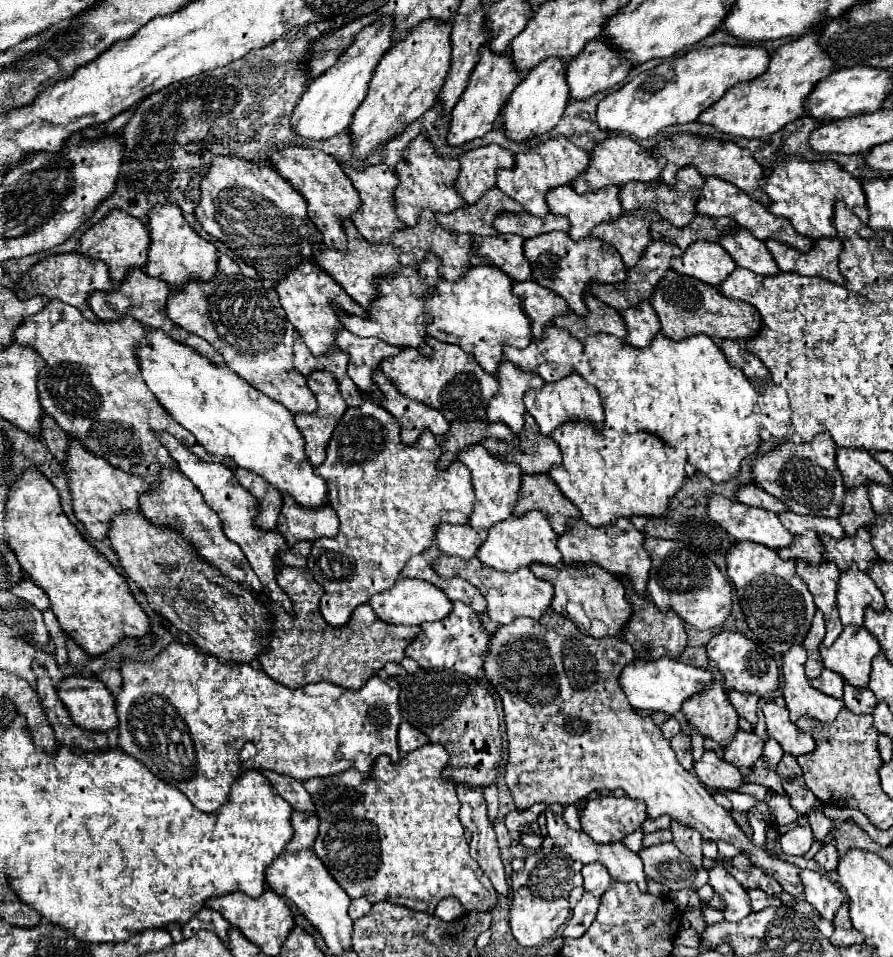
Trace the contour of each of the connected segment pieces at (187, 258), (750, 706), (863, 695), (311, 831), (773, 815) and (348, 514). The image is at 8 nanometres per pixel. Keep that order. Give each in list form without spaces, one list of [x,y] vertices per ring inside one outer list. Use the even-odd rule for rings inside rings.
[[[160,204],[154,210],[148,210],[148,234],[150,234],[150,248],[148,248],[148,264],[144,272],[148,276],[160,278],[174,288],[182,288],[190,278],[196,280],[212,280],[216,274],[218,250],[212,242],[204,240],[188,226],[182,216],[182,210],[176,204]]]
[[[730,690],[728,698],[736,708],[738,716],[744,716],[750,724],[756,724],[756,706],[758,706],[756,694],[738,694],[736,690]]]
[[[848,682],[844,684],[844,704],[848,706],[848,710],[852,710],[854,714],[870,714],[876,706],[876,696],[872,694],[872,690],[856,690],[852,686],[848,686]]]
[[[294,810],[292,828],[294,828],[294,836],[292,836],[292,842],[288,842],[286,850],[298,852],[304,848],[312,848],[312,842],[316,840],[316,830],[318,830],[318,818],[314,814]]]
[[[768,790],[766,804],[770,810],[770,820],[776,826],[786,826],[786,824],[792,824],[800,818],[800,814],[796,814],[796,810],[792,810],[788,798],[782,794],[776,794],[774,790]]]
[[[370,400],[344,412],[328,442],[326,460],[314,472],[326,480],[328,502],[340,518],[338,534],[334,538],[314,540],[308,554],[308,572],[324,588],[320,612],[332,626],[344,626],[356,606],[388,590],[392,582],[398,580],[408,558],[422,554],[422,550],[430,546],[436,524],[466,524],[474,504],[470,470],[460,460],[454,460],[446,470],[438,470],[432,462],[422,460],[420,442],[416,442],[416,446],[404,446],[400,442],[400,424],[396,418]]]

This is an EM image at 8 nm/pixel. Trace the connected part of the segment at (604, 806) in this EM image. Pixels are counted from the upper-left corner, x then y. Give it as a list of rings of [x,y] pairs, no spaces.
[[[598,796],[588,800],[580,812],[582,830],[598,844],[622,840],[630,832],[638,830],[644,820],[644,802],[628,796]]]

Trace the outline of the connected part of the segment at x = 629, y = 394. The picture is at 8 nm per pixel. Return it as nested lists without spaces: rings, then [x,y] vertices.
[[[592,334],[584,342],[584,356],[586,368],[582,376],[600,392],[604,402],[606,418],[602,434],[606,438],[612,438],[620,430],[644,430],[656,434],[666,444],[688,450],[688,460],[692,462],[692,466],[706,474],[712,482],[724,482],[728,478],[734,478],[740,472],[740,462],[756,452],[760,442],[760,394],[757,386],[752,384],[756,382],[756,378],[750,380],[740,374],[740,370],[736,370],[736,366],[728,362],[726,354],[710,336],[696,334],[692,338],[674,342],[664,334],[658,334],[650,346],[636,348],[610,334]]]

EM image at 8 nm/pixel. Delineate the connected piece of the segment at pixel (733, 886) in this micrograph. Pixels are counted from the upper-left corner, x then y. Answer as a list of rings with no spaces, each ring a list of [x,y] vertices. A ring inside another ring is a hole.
[[[714,860],[714,866],[708,870],[708,874],[710,874],[710,886],[728,904],[728,908],[724,910],[724,918],[726,920],[746,918],[752,912],[750,910],[750,900],[746,896],[746,890],[736,882],[736,878],[732,878],[718,860]]]

